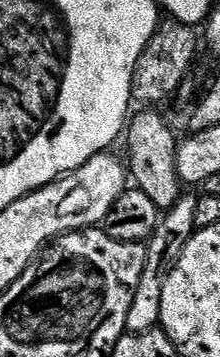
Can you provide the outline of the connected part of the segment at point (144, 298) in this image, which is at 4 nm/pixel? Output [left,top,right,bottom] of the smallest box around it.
[126,195,198,333]

